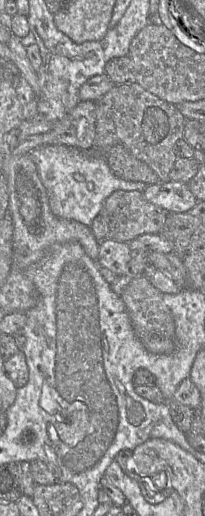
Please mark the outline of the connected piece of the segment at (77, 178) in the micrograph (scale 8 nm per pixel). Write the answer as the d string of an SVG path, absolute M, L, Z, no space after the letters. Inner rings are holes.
M44 145L33 149L29 156L35 162L37 171L43 185L46 188L49 206L52 213L63 219L74 220L88 227L101 211L103 202L117 190L144 191L147 184L143 182L125 181L116 177L107 165L104 156L90 154L90 151L82 150L68 145Z

